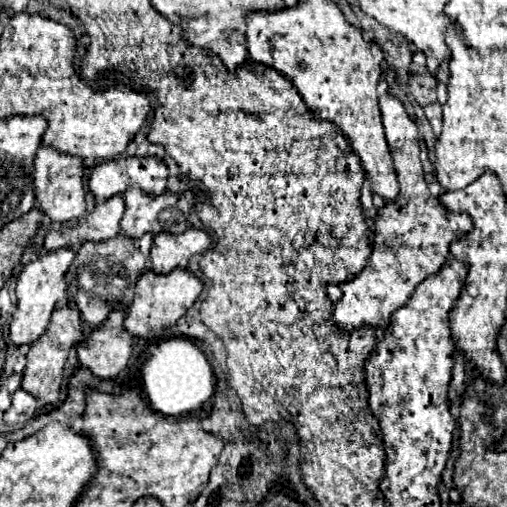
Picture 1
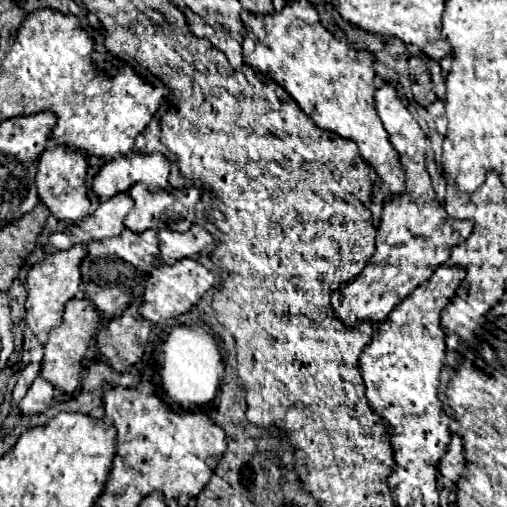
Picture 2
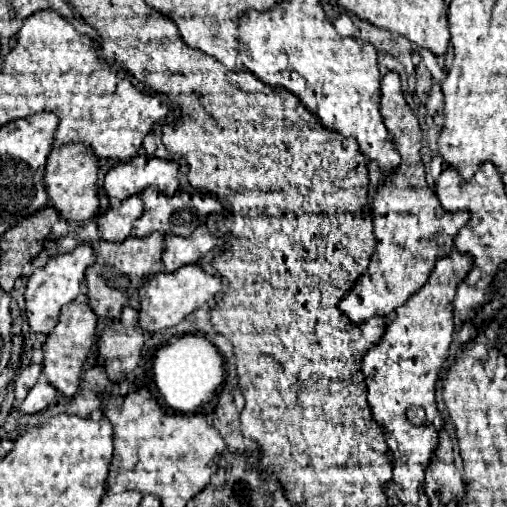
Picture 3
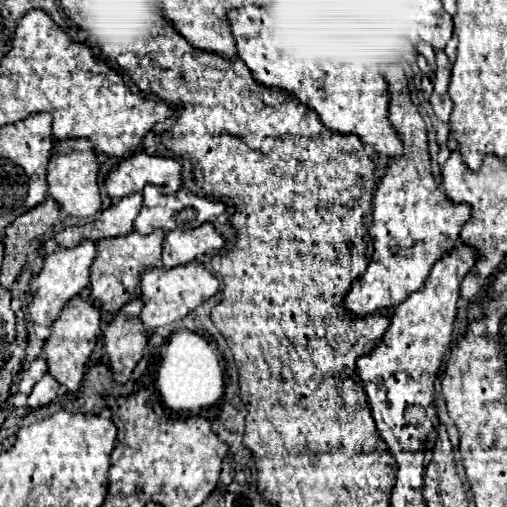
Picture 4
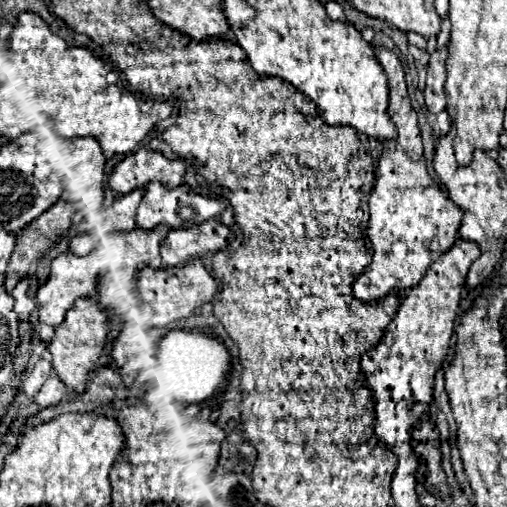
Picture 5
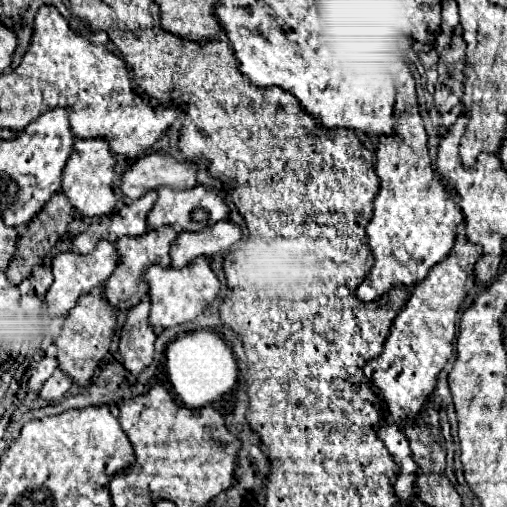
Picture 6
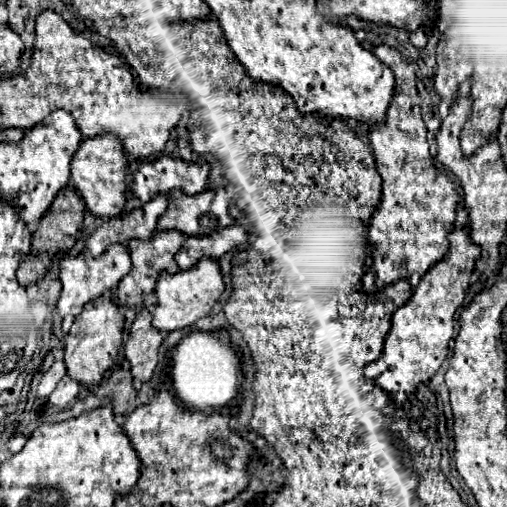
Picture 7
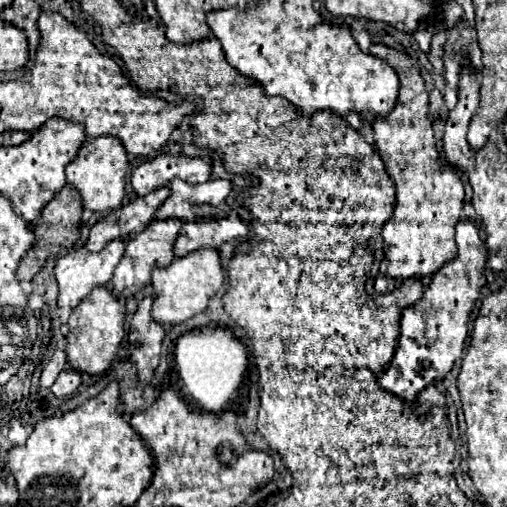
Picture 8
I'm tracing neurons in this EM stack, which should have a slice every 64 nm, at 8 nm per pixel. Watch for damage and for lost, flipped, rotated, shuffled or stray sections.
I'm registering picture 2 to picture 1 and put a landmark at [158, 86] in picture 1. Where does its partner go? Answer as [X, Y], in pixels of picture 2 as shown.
[170, 78]

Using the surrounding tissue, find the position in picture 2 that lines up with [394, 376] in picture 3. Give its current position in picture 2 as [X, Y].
[391, 374]

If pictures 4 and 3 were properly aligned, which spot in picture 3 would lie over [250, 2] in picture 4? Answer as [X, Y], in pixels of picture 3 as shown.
[250, 3]

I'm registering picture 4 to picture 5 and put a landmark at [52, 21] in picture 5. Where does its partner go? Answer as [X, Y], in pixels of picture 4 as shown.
[58, 18]

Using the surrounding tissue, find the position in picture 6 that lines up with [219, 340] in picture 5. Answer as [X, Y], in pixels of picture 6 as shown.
[222, 343]

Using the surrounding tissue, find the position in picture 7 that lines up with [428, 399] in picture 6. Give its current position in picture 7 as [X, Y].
[423, 395]

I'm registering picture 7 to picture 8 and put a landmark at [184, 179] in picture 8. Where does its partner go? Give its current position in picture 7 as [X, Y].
[191, 187]

